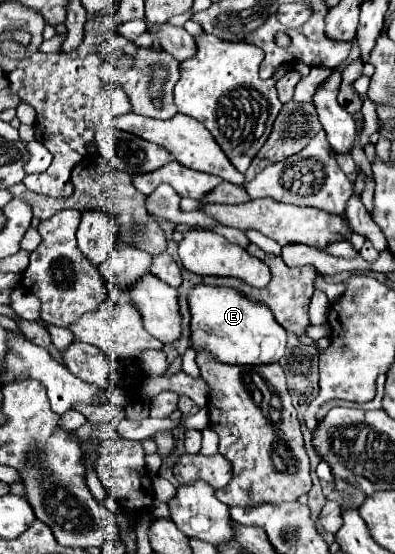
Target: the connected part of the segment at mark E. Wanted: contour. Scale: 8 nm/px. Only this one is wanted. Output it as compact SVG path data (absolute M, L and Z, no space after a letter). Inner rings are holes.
M198 283L188 293L188 307L190 347L196 353L206 349L216 361L230 365L274 363L284 355L288 331L274 319L272 311L264 303L248 299L238 289Z

